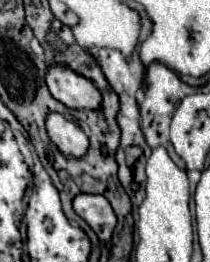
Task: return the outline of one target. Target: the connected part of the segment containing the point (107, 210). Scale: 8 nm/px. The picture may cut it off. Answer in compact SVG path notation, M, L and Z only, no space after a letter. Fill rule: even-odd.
M78 194L72 204L76 214L90 224L90 228L98 234L98 238L102 242L110 242L112 230L116 226L116 214L110 202L100 194Z

